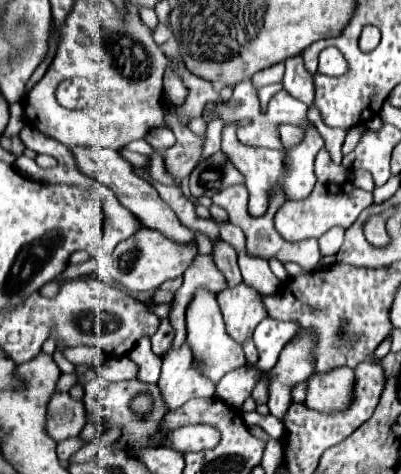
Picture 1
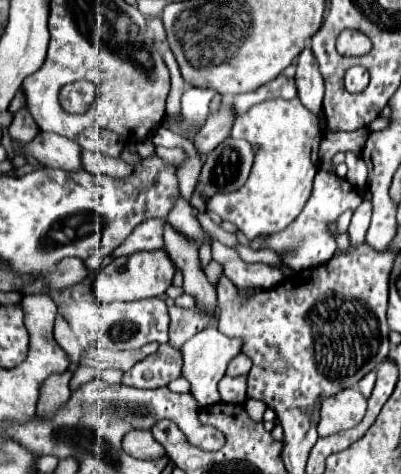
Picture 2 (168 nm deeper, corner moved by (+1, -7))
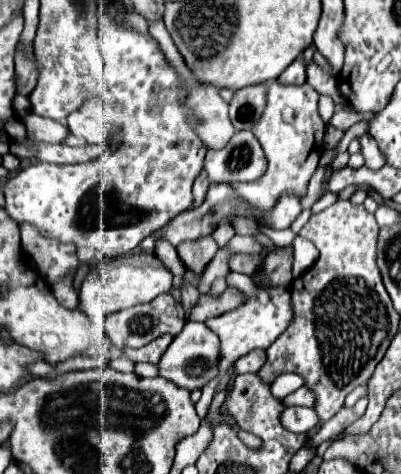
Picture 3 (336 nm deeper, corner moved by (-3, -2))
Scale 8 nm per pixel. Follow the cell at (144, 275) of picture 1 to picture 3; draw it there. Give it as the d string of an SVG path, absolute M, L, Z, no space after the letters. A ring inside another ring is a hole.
M132 252L128 256L120 256L108 264L94 266L92 272L84 278L80 288L80 310L94 316L108 316L122 308L130 308L148 300L154 300L158 294L172 290L172 272L158 260L156 254L150 252Z

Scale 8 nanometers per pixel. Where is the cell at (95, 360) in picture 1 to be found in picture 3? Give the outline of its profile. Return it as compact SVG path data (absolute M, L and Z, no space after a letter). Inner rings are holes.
M162 334L162 336L158 336L156 340L152 340L150 344L142 346L142 348L122 348L122 356L126 356L132 362L156 364L170 342L172 342L172 336L170 334Z

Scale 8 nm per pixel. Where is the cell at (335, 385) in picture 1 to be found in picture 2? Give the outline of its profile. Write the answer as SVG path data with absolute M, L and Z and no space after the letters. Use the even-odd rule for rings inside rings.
M356 389L340 391L332 399L324 399L318 423L318 435L328 437L338 431L356 427L366 411L366 399Z

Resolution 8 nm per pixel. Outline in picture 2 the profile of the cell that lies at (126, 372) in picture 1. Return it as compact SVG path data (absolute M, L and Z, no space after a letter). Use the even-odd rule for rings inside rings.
M170 343L158 347L158 351L144 361L136 363L124 375L124 385L140 389L166 387L170 381L182 377L182 351L174 349Z

